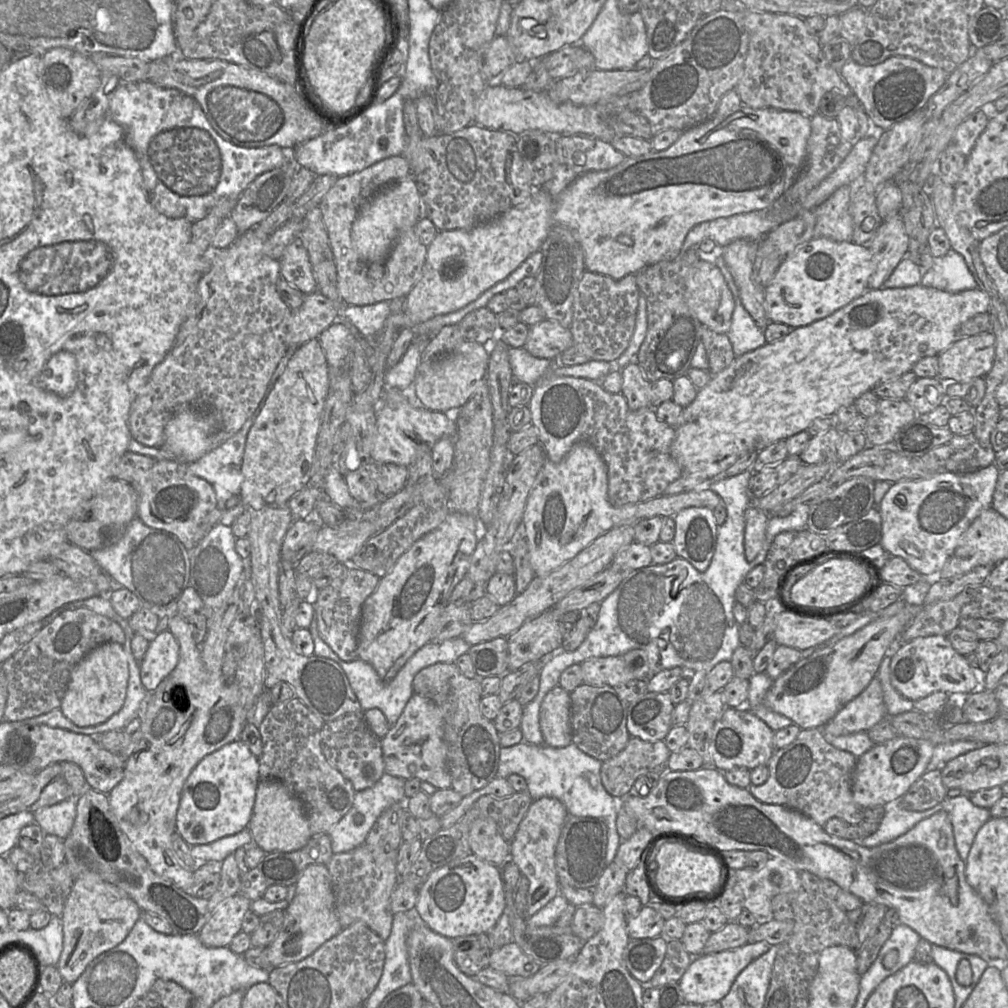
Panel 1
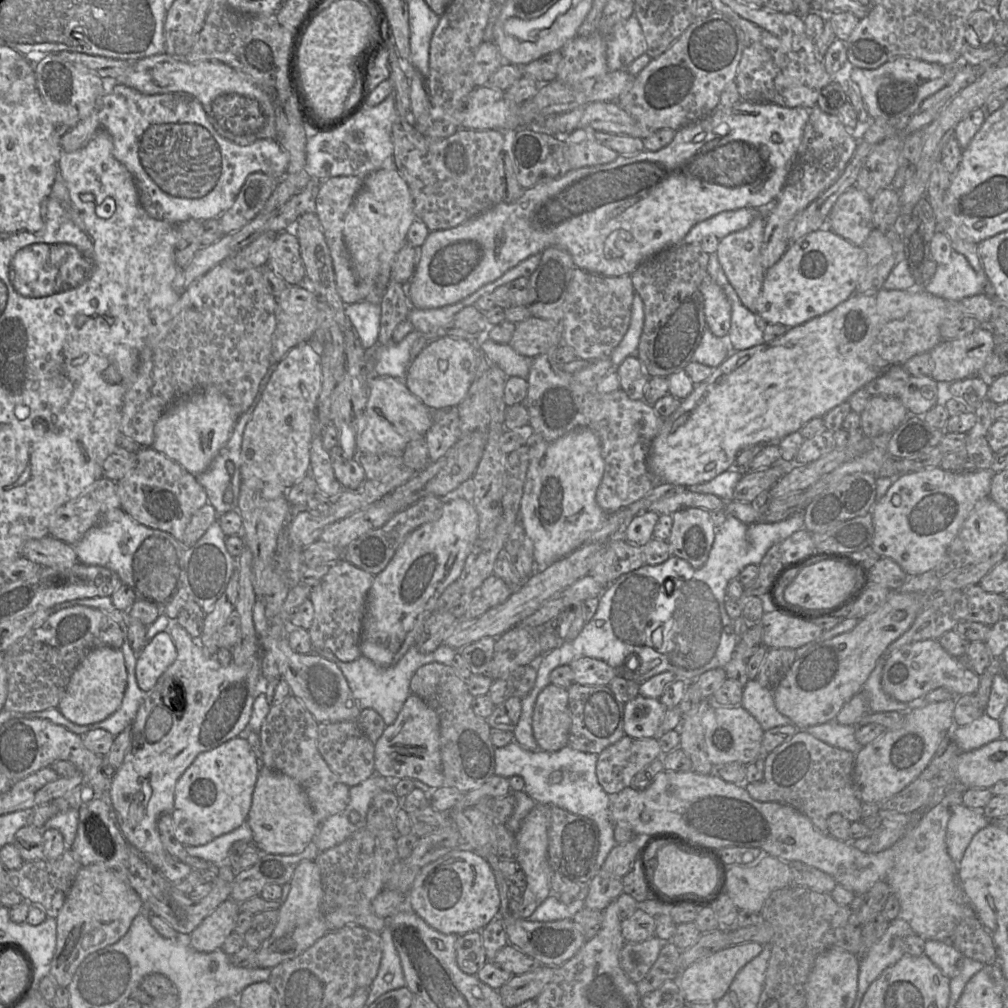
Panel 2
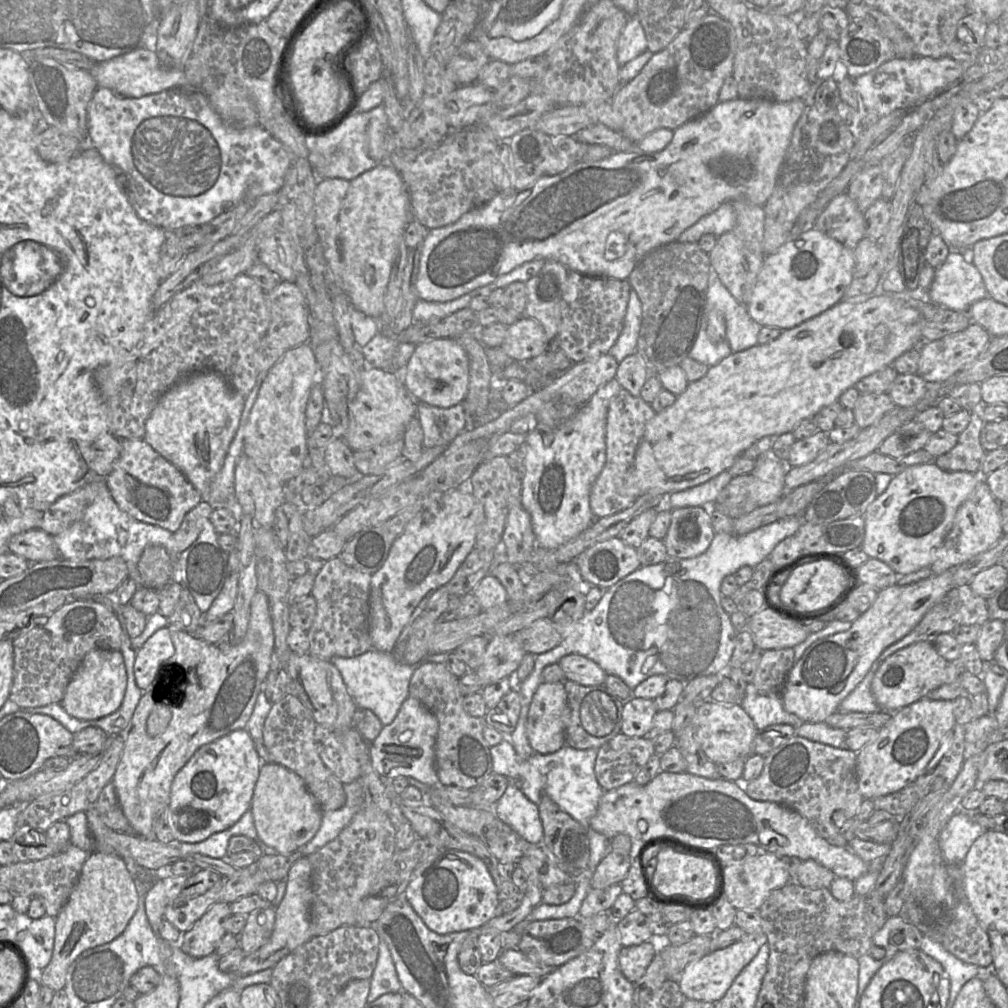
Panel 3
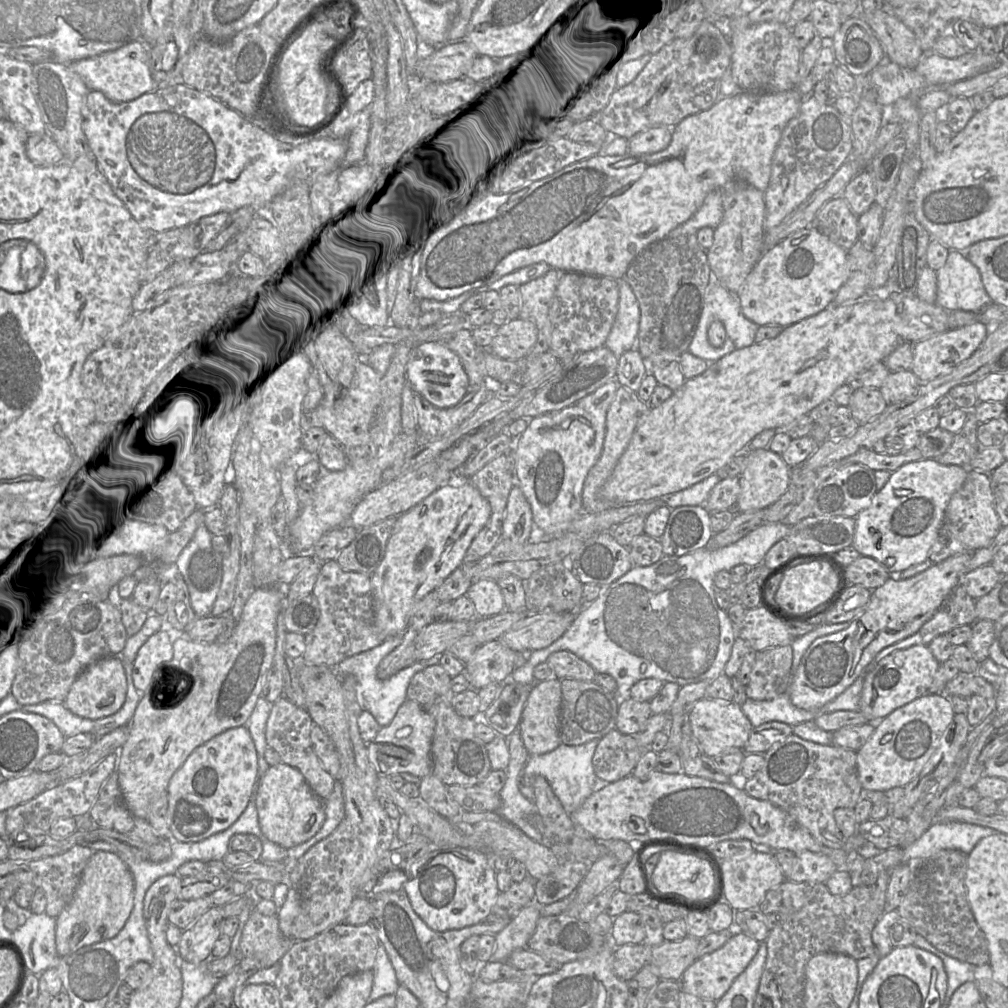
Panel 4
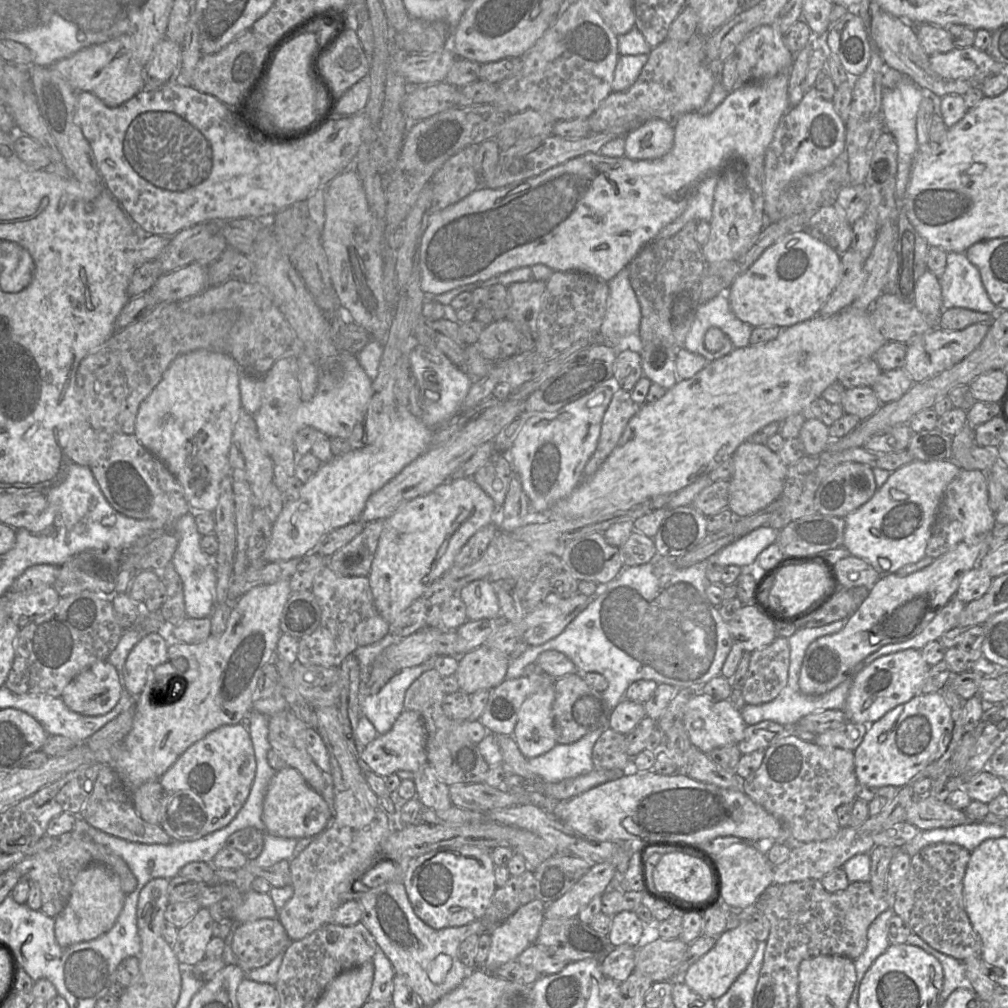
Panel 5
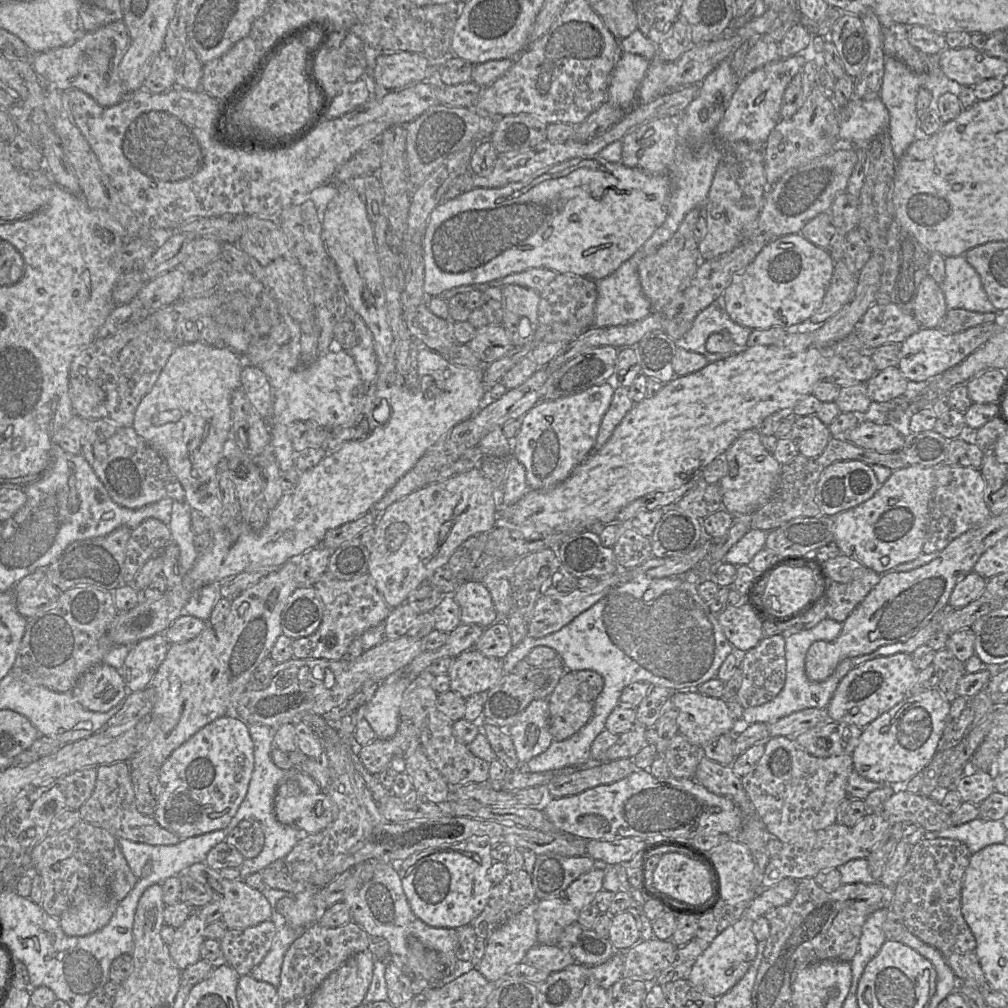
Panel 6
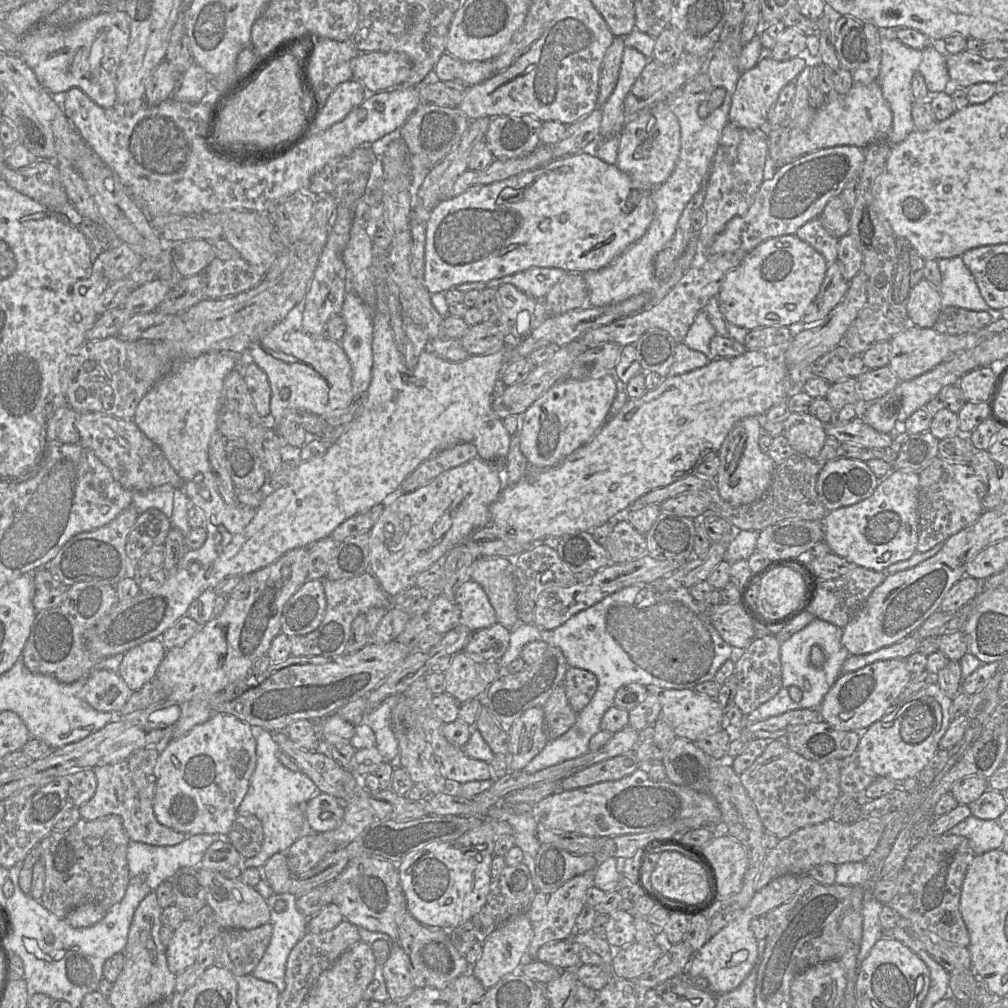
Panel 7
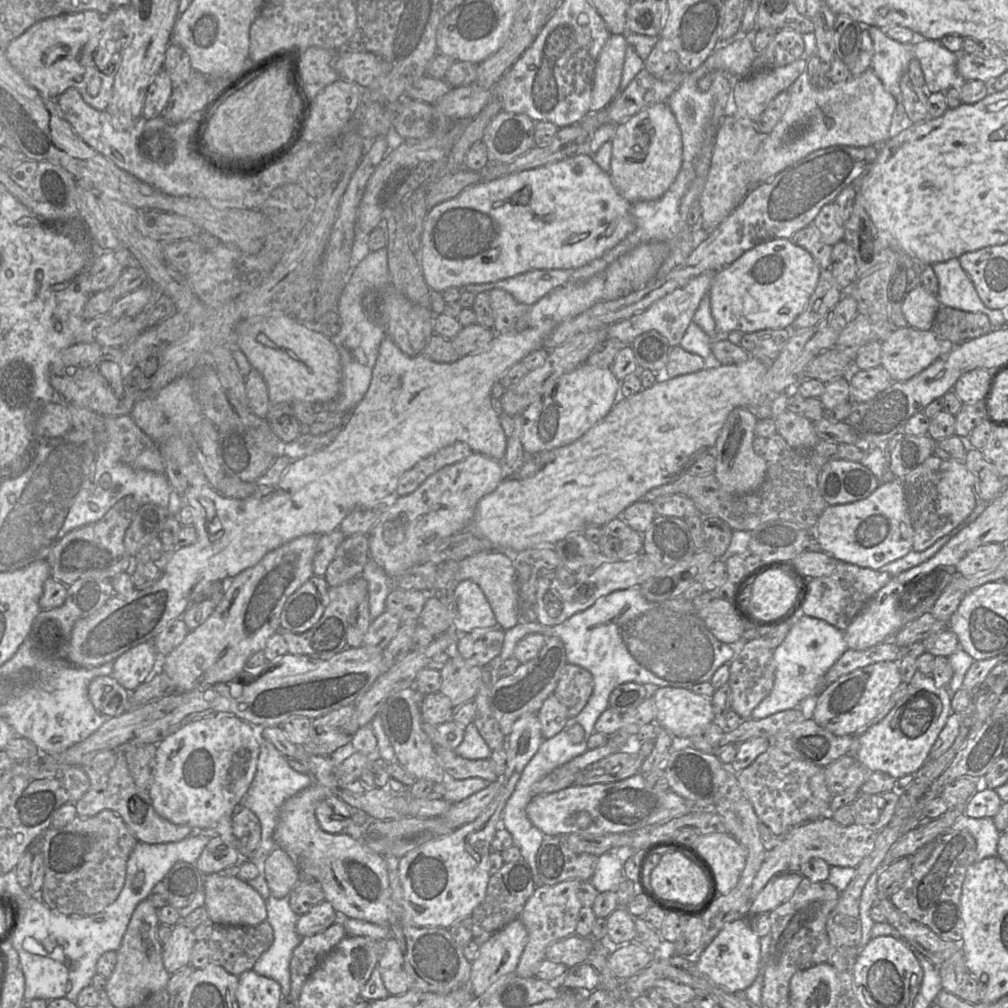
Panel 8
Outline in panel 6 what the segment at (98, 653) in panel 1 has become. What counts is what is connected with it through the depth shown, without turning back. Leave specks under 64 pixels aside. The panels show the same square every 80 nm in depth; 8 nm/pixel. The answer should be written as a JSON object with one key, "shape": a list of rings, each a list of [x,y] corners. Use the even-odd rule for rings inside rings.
{"shape":[[[100,663],[81,676],[71,694],[83,708],[107,712],[124,701],[129,692],[119,670]]]}

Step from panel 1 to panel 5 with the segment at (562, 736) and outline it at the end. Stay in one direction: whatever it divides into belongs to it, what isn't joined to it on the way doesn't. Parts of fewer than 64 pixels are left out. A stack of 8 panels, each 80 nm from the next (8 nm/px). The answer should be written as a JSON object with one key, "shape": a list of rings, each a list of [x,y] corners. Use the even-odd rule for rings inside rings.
{"shape":[[[550,685],[528,697],[518,714],[513,738],[526,759],[549,752],[556,744],[553,702],[555,687]]]}

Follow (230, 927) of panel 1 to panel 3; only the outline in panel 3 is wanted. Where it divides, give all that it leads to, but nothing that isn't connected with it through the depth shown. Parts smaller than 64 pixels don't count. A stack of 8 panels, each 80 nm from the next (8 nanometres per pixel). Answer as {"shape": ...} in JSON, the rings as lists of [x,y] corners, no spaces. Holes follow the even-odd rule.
{"shape":[[[217,902],[186,932],[182,933],[178,946],[194,958],[215,953],[227,933],[224,923],[231,916],[230,904]]]}

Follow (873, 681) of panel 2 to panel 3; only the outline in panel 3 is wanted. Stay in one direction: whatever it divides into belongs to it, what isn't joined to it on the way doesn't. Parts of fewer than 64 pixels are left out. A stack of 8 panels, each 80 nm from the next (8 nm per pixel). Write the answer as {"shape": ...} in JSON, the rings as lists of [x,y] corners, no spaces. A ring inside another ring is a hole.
{"shape":[[[882,659],[872,664],[864,679],[842,700],[838,711],[863,713],[876,713],[882,711],[872,694],[871,684],[875,672],[884,660],[885,659]]]}

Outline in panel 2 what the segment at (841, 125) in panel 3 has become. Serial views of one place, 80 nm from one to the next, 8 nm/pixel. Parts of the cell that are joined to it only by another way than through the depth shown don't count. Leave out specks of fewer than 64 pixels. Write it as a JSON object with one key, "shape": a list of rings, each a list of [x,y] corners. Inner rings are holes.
{"shape":[[[817,106],[808,110],[809,118],[804,127],[801,144],[798,148],[793,164],[787,176],[785,185],[774,200],[774,207],[769,210],[765,220],[763,241],[760,249],[761,264],[765,270],[776,264],[788,248],[787,226],[794,217],[803,211],[811,202],[824,193],[843,173],[846,165],[851,160],[856,147],[856,139],[849,134],[840,117],[828,115]]]}

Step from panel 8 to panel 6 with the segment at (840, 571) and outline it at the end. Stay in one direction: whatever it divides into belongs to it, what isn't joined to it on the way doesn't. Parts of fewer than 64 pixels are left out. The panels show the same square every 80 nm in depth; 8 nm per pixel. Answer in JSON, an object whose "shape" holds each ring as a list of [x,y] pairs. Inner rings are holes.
{"shape":[[[867,569],[860,577],[848,583],[830,580],[822,598],[826,600],[827,618],[843,623],[878,584],[880,578],[880,574]]]}

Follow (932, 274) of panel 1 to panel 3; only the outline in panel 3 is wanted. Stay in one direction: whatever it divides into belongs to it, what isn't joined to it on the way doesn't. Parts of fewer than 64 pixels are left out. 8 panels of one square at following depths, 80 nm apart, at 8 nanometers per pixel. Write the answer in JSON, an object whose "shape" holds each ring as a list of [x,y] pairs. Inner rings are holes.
{"shape":[[[952,250],[945,263],[936,269],[935,278],[927,291],[927,298],[933,303],[958,312],[967,312],[972,304],[989,297],[983,277],[973,262],[970,250]]]}

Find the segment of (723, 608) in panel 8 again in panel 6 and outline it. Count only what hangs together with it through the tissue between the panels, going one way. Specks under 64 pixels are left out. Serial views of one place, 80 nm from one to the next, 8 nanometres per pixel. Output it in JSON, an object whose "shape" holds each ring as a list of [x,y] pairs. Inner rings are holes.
{"shape":[[[745,602],[726,607],[717,616],[718,623],[733,648],[744,654],[763,639],[762,623]]]}

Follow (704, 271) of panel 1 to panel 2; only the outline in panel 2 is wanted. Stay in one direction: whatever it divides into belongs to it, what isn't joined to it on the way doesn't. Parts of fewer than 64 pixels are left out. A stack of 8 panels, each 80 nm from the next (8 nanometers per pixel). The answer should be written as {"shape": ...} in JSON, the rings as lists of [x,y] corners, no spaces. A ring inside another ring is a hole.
{"shape":[[[709,274],[703,279],[700,291],[704,300],[706,327],[716,337],[726,336],[731,324],[731,305],[725,292]]]}

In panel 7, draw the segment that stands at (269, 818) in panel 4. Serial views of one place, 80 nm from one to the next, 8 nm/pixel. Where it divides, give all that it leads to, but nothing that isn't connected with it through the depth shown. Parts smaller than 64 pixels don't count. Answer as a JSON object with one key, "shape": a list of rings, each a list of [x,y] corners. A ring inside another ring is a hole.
{"shape":[[[318,793],[306,802],[304,815],[315,833],[324,833],[337,829],[344,817],[344,808],[330,794]]]}

